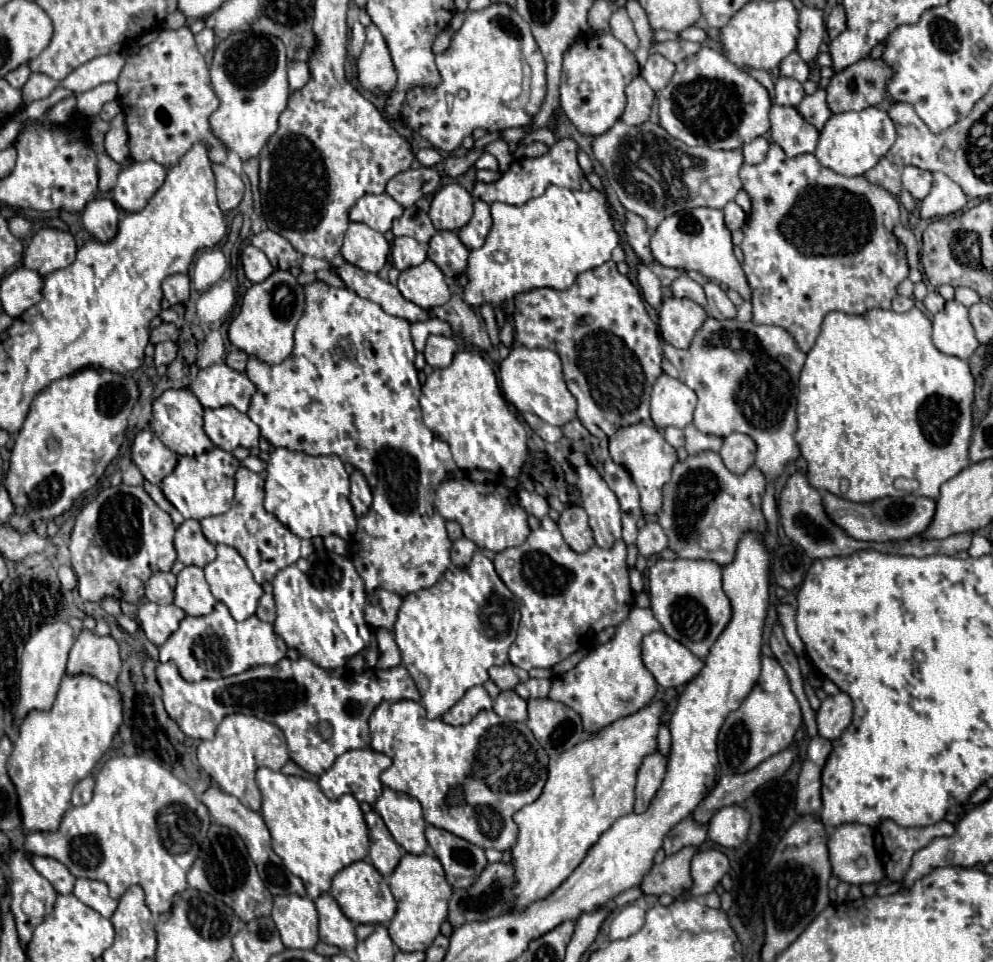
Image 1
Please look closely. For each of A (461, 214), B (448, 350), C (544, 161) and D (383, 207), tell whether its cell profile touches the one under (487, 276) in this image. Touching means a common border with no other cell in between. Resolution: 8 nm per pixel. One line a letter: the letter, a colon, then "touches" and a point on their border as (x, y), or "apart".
A: apart
B: apart
C: touches (537, 196)
D: apart

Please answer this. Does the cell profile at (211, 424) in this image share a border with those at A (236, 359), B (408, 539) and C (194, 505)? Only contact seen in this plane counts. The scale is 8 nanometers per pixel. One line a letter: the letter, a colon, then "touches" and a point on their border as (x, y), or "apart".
A: apart
B: touches (254, 424)
C: touches (222, 449)

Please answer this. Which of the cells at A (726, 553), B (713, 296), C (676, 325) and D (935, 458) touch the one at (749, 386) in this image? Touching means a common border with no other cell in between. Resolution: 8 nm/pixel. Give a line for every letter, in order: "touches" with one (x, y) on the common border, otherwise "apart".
A: touches (762, 498)
B: touches (721, 318)
C: touches (690, 341)
D: touches (796, 405)

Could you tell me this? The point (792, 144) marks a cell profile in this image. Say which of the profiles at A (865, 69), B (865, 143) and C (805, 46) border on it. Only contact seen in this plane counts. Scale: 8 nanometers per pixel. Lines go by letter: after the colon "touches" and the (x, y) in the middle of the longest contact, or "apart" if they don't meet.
A: apart
B: touches (817, 142)
C: apart

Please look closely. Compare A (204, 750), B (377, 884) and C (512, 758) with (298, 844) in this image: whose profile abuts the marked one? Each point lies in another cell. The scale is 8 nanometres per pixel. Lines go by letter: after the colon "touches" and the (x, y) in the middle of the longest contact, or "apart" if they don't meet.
A: touches (258, 785)
B: touches (344, 868)
C: apart

